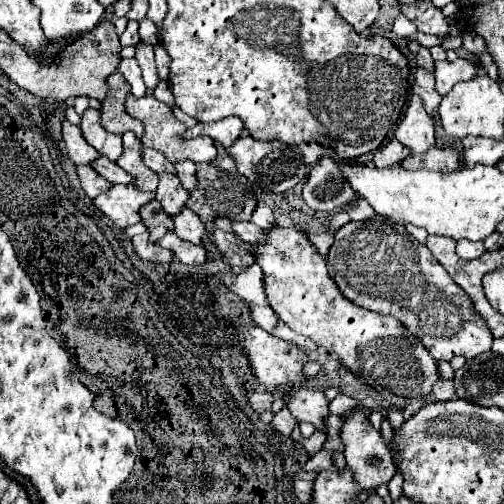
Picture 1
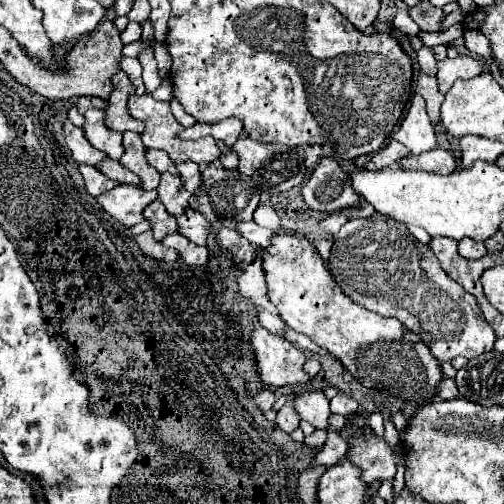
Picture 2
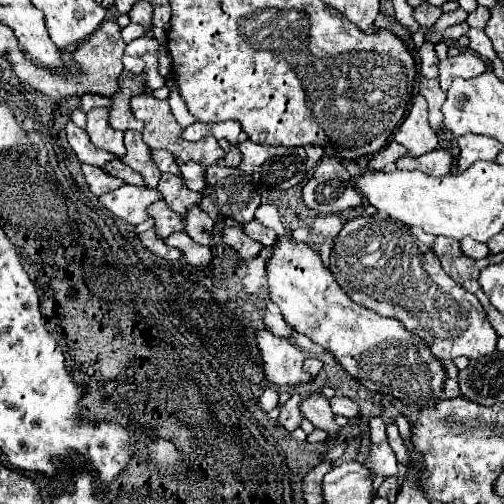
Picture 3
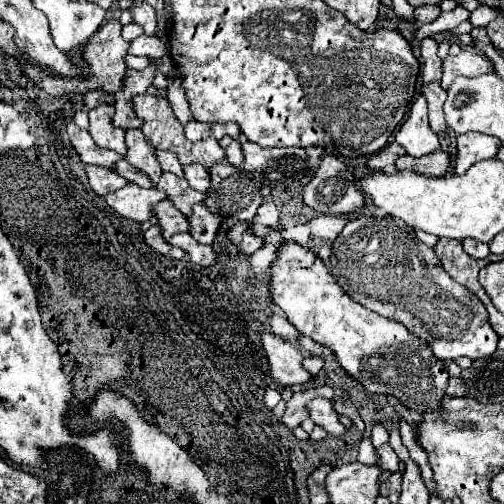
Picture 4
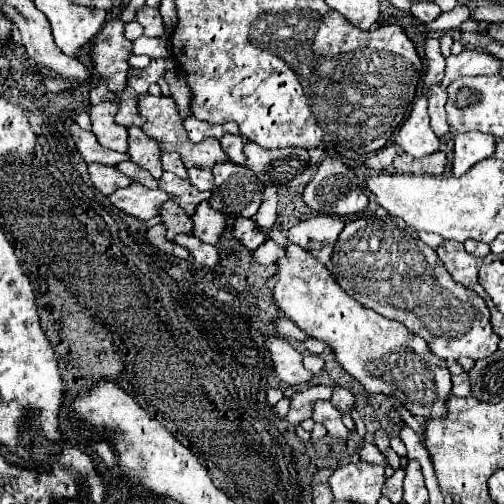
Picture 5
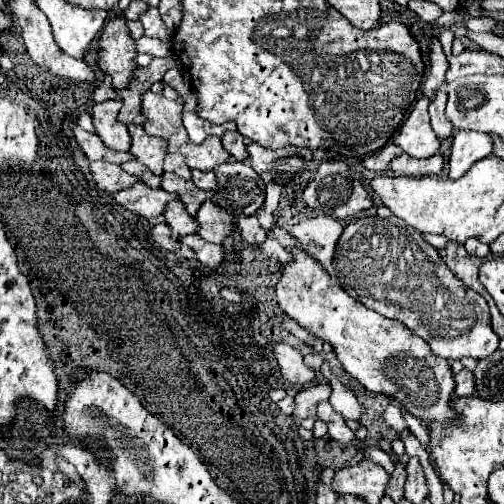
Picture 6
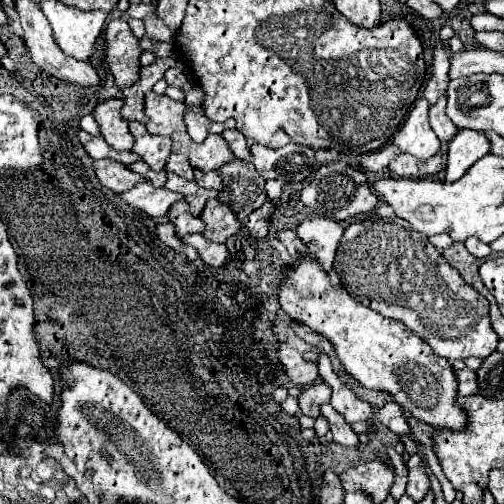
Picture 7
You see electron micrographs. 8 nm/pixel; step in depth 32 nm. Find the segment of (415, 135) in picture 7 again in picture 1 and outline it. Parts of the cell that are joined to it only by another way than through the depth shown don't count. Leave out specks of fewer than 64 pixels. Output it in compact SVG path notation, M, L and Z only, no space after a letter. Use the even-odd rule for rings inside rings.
M412 94L406 114L402 122L398 124L394 136L412 150L412 154L426 152L428 148L434 146L434 120L432 116L424 110L422 100Z

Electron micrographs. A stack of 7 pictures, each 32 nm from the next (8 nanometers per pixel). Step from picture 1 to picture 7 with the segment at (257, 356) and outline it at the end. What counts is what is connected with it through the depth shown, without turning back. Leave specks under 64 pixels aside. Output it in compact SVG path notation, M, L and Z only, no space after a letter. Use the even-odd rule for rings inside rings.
M288 344L278 346L278 358L280 358L290 382L294 382L298 386L306 386L306 384L312 384L314 380L318 380L318 366L306 362L302 358L302 354L298 350L290 348Z

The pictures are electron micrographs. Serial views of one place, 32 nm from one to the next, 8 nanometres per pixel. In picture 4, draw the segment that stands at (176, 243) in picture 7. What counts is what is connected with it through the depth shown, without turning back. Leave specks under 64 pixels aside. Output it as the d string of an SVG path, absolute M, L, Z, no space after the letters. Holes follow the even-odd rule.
M152 226L150 230L144 232L144 242L146 242L146 246L150 246L154 252L158 252L162 256L170 256L176 260L184 258L184 252L180 252L180 248L166 244L166 240L160 236L160 228L156 228L156 226Z

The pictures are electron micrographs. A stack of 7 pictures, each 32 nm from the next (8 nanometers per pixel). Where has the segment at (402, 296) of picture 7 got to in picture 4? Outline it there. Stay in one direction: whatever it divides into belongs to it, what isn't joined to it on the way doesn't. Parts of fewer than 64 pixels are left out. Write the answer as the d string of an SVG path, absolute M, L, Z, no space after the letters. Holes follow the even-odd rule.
M360 216L350 220L334 240L330 264L336 282L354 302L402 322L412 334L424 338L440 360L454 360L458 356L478 360L496 350L498 334L488 324L484 304L444 272L434 250L422 244L402 220L392 216Z

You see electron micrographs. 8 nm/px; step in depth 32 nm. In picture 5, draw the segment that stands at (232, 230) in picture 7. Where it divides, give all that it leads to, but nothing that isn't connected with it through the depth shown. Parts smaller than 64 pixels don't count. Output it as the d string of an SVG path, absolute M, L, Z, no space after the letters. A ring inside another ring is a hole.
M204 200L196 206L196 212L192 216L192 222L194 222L192 234L206 244L216 244L220 234L226 228L226 220L228 220L228 216L212 210L210 204Z

